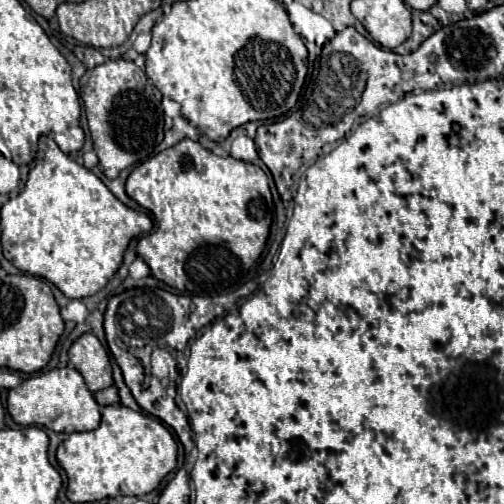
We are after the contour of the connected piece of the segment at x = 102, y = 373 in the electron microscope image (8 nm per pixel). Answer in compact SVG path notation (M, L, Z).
M83 333L69 349L69 361L83 375L91 393L113 385L113 369L105 347L93 333Z

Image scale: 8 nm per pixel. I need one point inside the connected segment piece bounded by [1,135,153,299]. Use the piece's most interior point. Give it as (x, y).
(65, 226)

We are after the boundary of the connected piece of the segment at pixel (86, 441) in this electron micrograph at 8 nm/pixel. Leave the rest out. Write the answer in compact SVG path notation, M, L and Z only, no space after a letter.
M121 403L103 407L101 415L103 419L97 429L85 433L71 433L57 449L57 461L67 473L67 497L75 503L85 503L119 495L151 493L163 481L163 477L177 467L177 443L171 431L159 419L133 411Z

